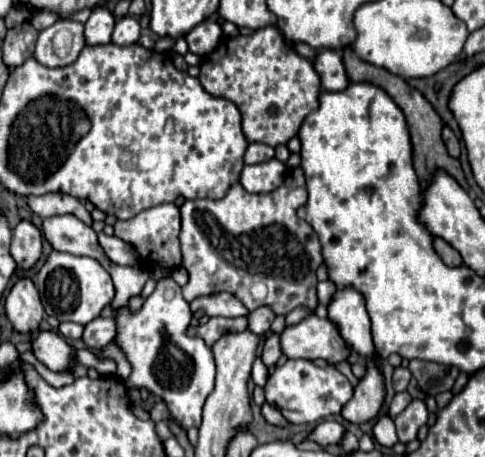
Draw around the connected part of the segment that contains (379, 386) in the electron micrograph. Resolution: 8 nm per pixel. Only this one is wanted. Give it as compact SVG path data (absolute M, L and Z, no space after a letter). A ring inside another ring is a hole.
M379 360L367 362L367 374L361 378L359 386L355 388L353 398L345 404L345 408L341 412L341 416L347 422L363 424L379 414L383 398L385 398L383 374L381 374L379 366L381 366Z

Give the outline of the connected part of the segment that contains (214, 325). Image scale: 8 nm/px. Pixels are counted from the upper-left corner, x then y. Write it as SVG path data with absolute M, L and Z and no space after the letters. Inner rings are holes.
M215 316L209 318L207 324L197 326L199 330L199 338L205 340L205 344L211 348L223 334L227 332L243 332L247 330L247 316L237 316L237 318L223 318L223 316Z

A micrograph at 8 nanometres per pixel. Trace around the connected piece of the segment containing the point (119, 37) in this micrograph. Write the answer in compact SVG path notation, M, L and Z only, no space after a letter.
M121 18L117 24L115 24L115 30L113 30L113 42L117 46L129 46L129 44L135 44L139 40L139 32L141 32L141 26L135 18Z

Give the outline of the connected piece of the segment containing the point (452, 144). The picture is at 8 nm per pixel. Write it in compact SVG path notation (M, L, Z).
M445 126L443 128L443 140L445 140L445 146L447 146L447 150L449 150L449 154L453 156L453 158L459 158L459 140L457 140L457 136L453 134L453 130L449 128L449 126Z

